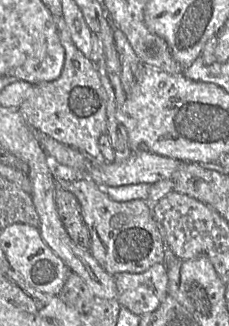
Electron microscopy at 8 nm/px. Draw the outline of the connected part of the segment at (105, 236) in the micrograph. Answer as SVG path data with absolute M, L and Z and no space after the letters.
M89 178L62 182L61 188L75 195L85 224L90 231L89 251L109 274L143 273L151 266L165 264L166 247L146 200L116 202Z

